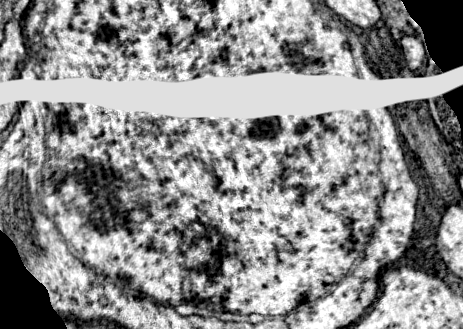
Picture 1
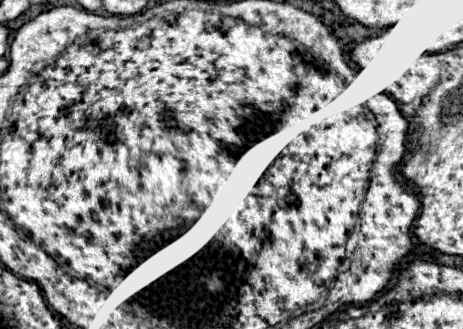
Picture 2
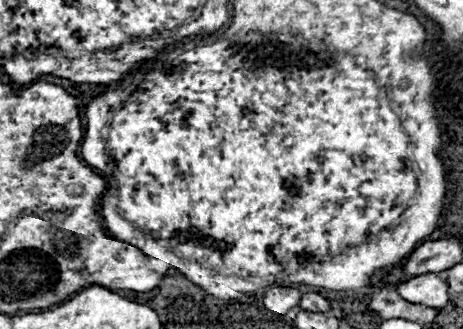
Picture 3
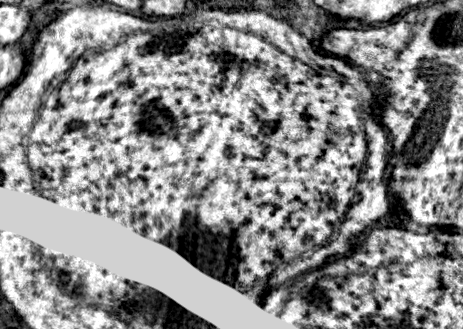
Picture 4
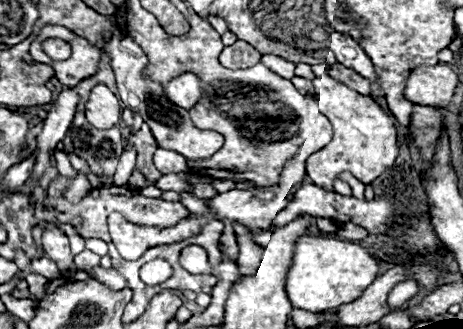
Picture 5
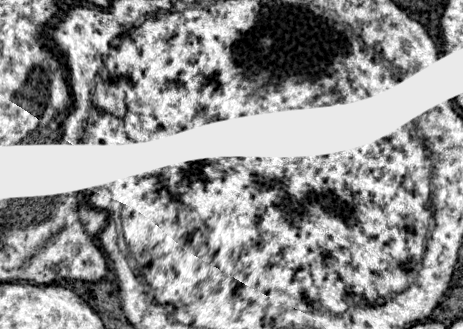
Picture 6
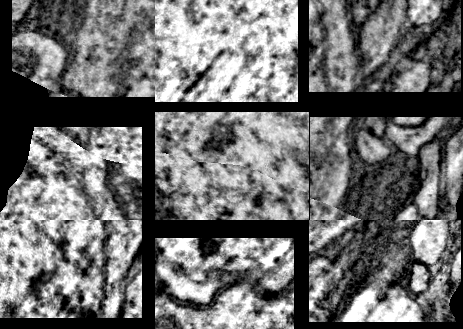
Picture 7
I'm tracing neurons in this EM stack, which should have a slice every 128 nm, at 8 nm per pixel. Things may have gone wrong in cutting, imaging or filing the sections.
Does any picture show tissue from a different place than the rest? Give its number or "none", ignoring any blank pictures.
5

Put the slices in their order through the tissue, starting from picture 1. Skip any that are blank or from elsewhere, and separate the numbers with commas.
1, 2, 6, 4, 3, 7

